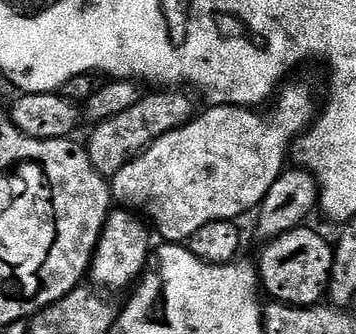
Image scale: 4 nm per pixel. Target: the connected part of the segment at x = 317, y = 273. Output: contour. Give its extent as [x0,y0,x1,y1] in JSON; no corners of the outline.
[257,226,335,308]

